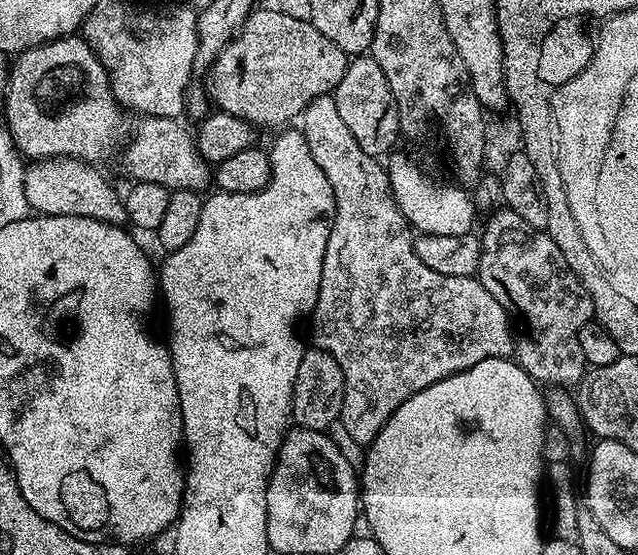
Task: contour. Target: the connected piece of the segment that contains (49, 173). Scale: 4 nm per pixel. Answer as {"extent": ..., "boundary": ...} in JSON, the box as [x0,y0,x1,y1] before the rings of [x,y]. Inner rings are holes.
{"extent":[23,156,127,225],"boundary":[[[52,156],[50,160],[34,161],[23,173],[28,209],[41,216],[88,216],[94,220],[103,220],[106,224],[122,225],[127,220],[123,196],[99,174],[99,170],[96,165],[86,160],[75,160],[72,156]]]}

